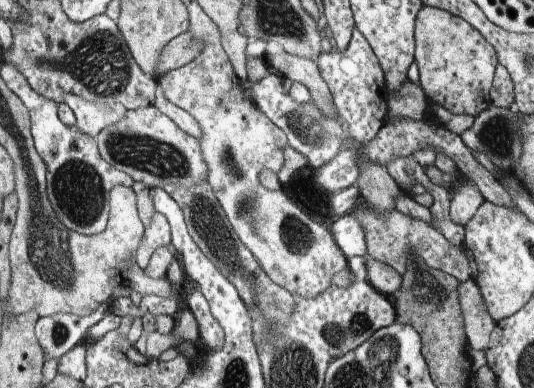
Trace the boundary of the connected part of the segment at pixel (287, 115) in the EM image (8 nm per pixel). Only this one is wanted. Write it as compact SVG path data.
M357 29L352 32L348 46L344 50L332 47L329 52L322 51L315 61L319 66L324 82L329 86L333 106L337 115L335 117L324 116L315 102L310 99L308 102L296 102L289 92L284 89L284 77L276 71L270 71L263 79L256 84L251 84L255 105L287 136L288 144L307 158L305 176L313 177L313 183L317 183L314 170L330 162L340 151L345 150L345 141L349 138L356 145L370 142L387 122L389 92L385 86L385 78L381 69L378 57L374 54L372 47L368 44L364 35Z

